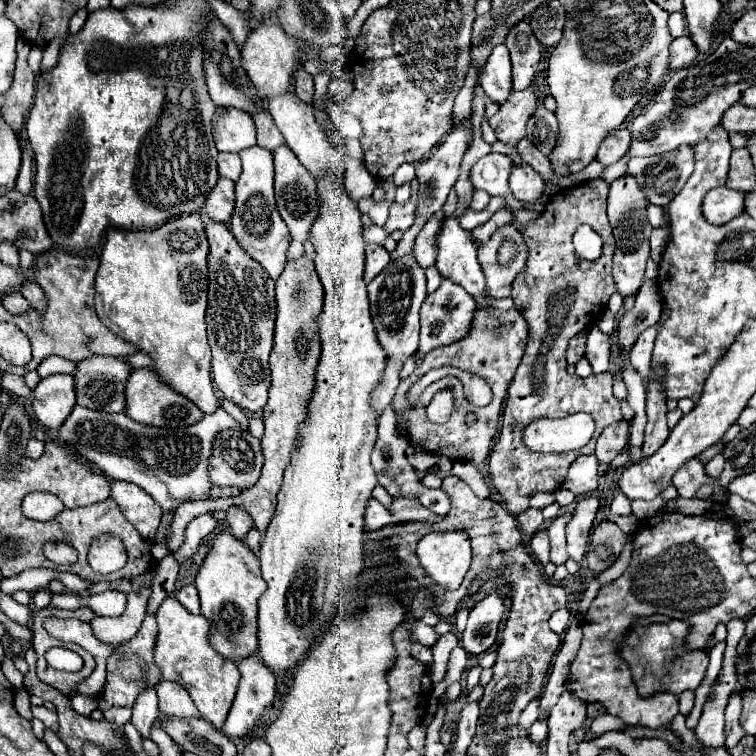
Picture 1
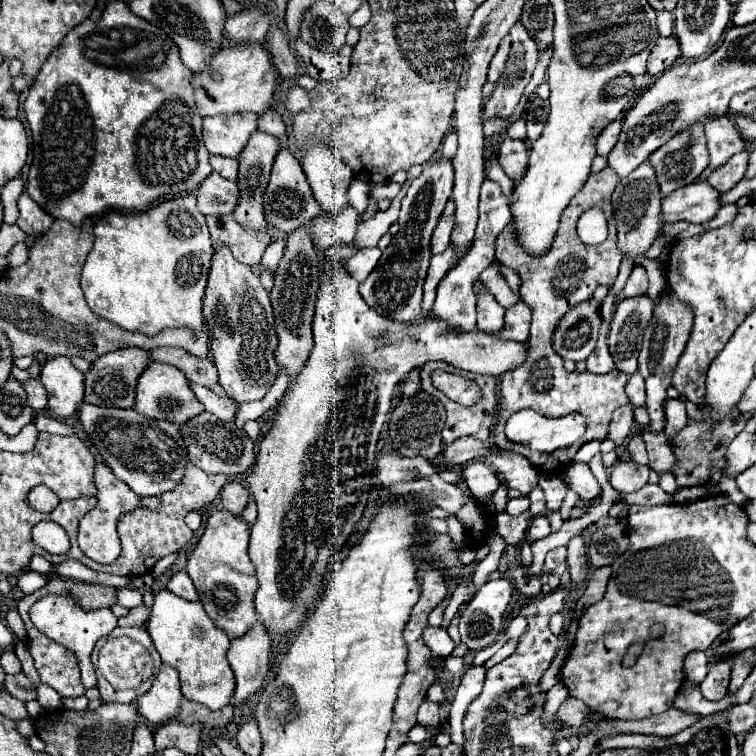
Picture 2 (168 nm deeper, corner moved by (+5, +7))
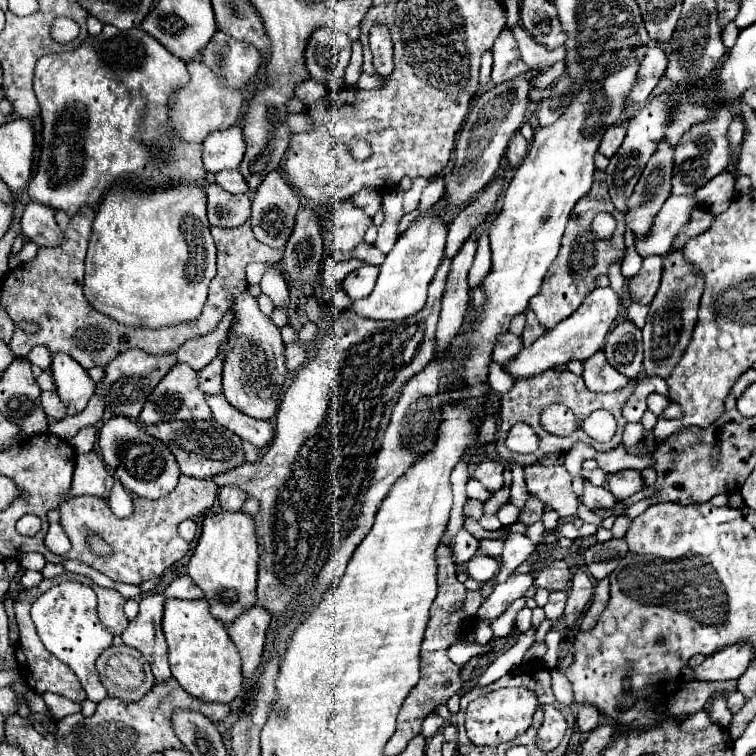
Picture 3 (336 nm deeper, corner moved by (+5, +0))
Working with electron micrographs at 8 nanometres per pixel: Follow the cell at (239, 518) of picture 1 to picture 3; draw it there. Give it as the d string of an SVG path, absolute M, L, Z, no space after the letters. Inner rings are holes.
M222 486L220 488L220 492L218 492L218 502L220 502L220 506L224 508L224 510L230 510L230 512L238 512L240 508L242 508L242 504L244 504L244 500L248 498L248 494L246 492L242 492L240 488L236 488L236 486Z

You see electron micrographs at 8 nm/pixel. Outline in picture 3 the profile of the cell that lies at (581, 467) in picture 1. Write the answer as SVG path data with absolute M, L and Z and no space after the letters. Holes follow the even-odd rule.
M584 482L584 498L582 502L590 508L590 510L600 510L600 508L612 508L618 500L614 498L614 494L602 486L592 486L590 482Z

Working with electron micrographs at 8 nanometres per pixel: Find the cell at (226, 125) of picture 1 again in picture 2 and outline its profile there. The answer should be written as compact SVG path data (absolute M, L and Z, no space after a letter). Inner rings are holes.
M256 113L214 115L204 119L204 145L214 155L238 157L256 131Z

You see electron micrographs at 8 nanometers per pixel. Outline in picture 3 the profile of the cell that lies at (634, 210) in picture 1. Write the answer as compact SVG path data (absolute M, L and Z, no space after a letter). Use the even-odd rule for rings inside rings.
M668 140L658 144L658 152L646 164L634 194L628 200L626 226L634 236L644 236L662 204L668 200L672 190L672 172L674 172L674 146Z

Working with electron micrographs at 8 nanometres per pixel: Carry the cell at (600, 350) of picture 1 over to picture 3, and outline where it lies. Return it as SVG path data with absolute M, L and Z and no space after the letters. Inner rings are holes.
M596 352L584 362L582 378L590 392L616 392L628 384L628 378L606 362L604 352Z

